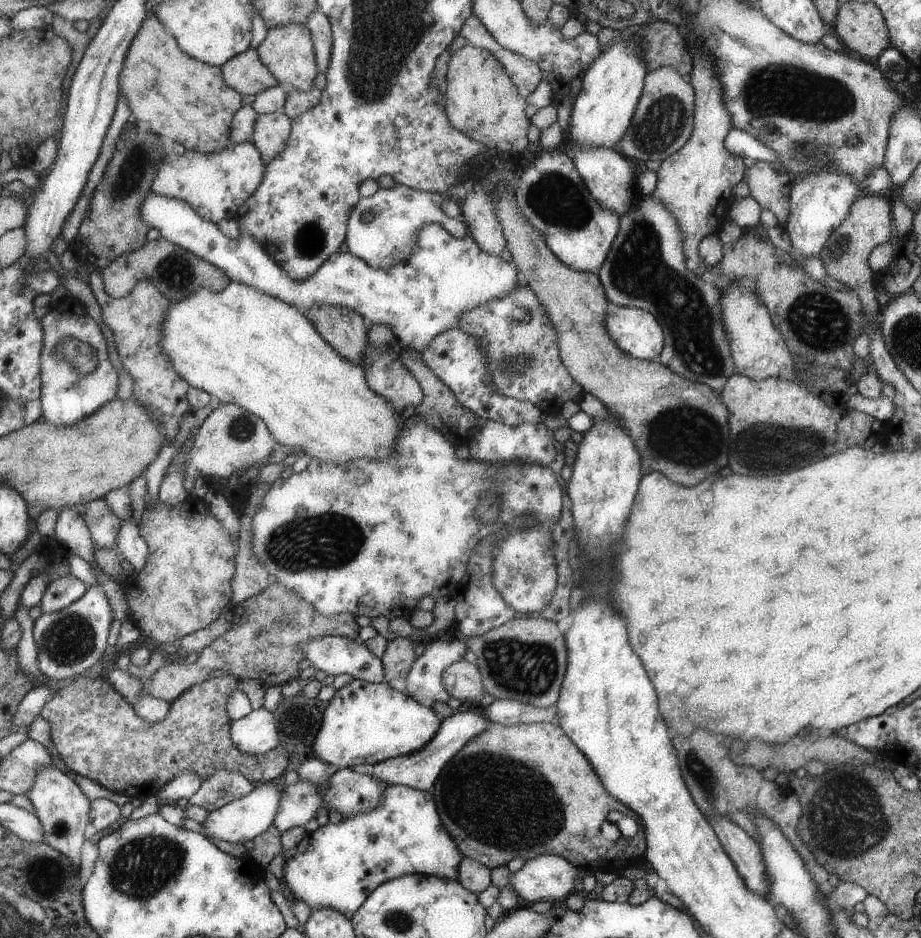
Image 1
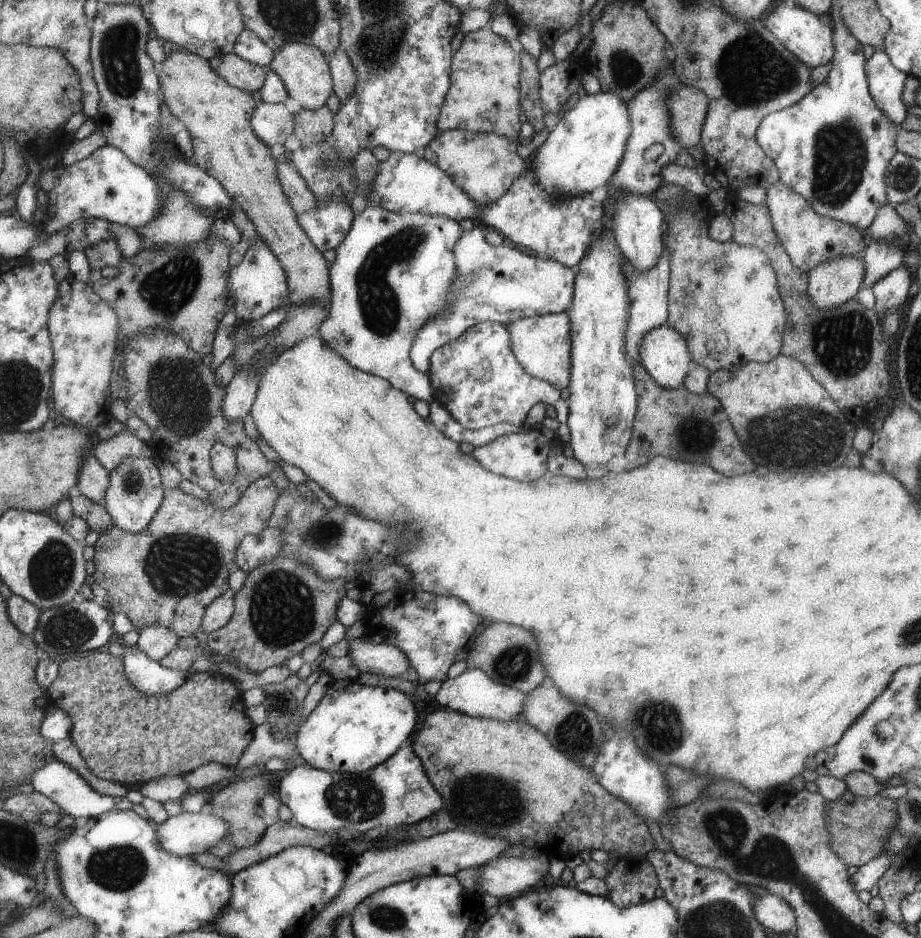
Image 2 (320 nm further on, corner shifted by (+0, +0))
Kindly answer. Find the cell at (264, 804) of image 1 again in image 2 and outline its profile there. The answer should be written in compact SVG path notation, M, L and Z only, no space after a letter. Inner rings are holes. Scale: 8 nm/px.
M204 810L198 813L177 813L156 825L159 846L178 857L191 857L205 852L223 841L228 824Z

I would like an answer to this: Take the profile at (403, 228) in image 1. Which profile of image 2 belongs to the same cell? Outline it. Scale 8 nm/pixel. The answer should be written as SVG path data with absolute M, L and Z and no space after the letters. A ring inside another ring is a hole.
M368 201L365 204L365 208L357 216L353 216L348 235L335 248L336 256L330 269L332 296L327 306L328 317L320 324L319 338L325 341L340 356L343 356L353 368L387 380L397 391L403 392L407 396L412 396L415 400L421 400L427 404L431 403L434 395L432 382L429 381L427 373L417 372L415 366L412 365L409 352L412 349L412 344L415 342L416 333L421 329L421 324L433 320L439 312L444 312L445 308L449 306L447 288L452 285L453 278L456 276L455 254L452 251L456 247L457 240L462 235L463 233L458 222L449 218L449 216L422 213L391 213L387 209L381 208L380 205Z

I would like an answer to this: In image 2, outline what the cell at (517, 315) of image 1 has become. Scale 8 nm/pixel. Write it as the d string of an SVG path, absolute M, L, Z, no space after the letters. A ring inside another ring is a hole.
M564 312L513 320L507 325L512 353L525 372L557 390L568 388L571 379L572 322Z

